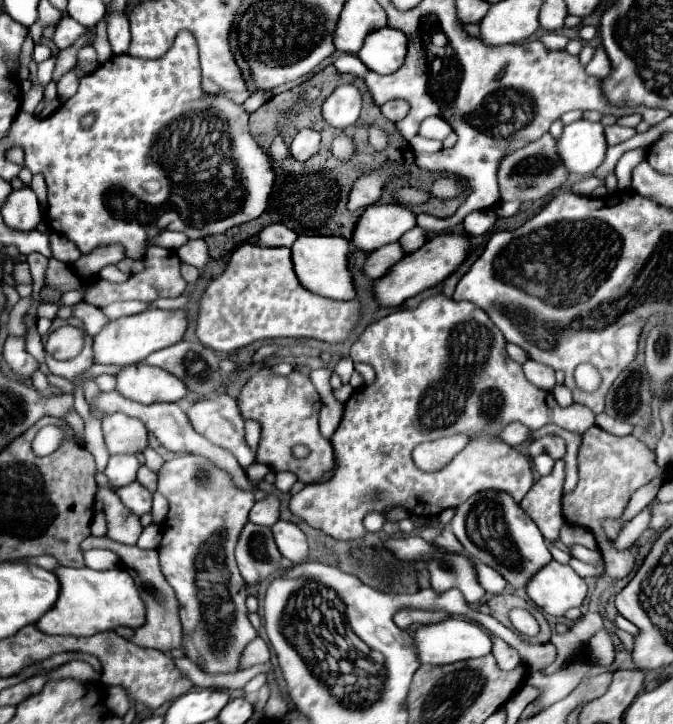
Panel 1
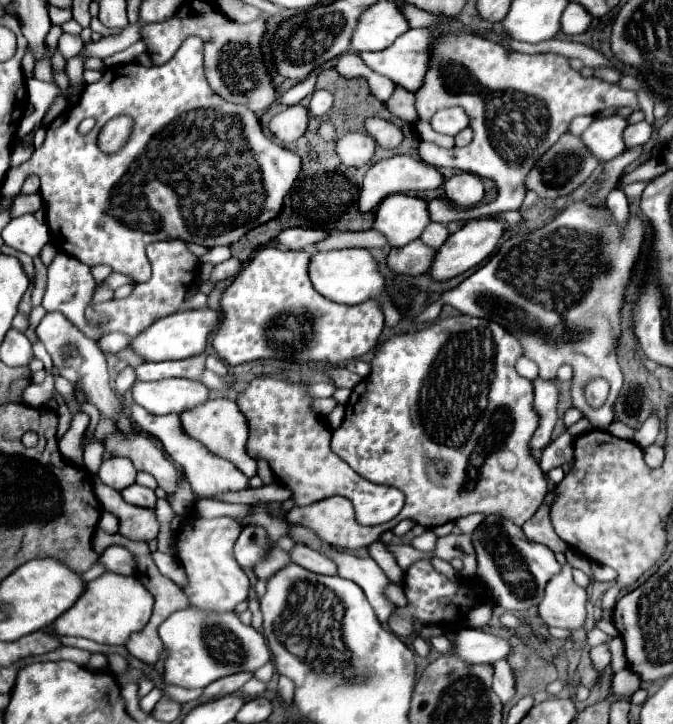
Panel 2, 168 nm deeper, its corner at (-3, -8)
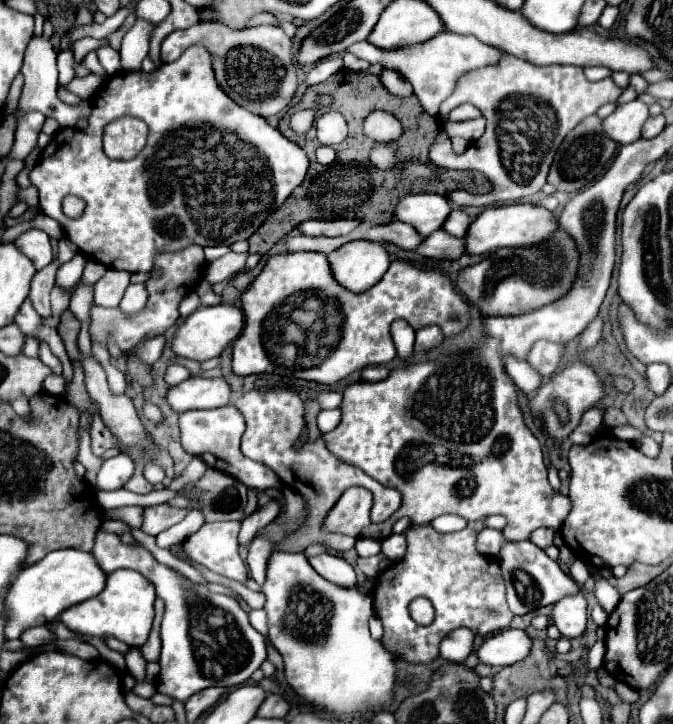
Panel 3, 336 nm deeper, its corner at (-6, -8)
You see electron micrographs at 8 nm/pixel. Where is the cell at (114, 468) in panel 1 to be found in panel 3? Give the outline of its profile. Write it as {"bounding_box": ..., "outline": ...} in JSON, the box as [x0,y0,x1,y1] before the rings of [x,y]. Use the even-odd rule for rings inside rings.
{"bounding_box":[96,455,134,491],"outline":[[[116,455],[104,461],[102,469],[98,471],[98,479],[96,485],[102,491],[114,491],[114,489],[122,489],[126,485],[126,481],[132,477],[134,473],[134,463],[128,455]]]}

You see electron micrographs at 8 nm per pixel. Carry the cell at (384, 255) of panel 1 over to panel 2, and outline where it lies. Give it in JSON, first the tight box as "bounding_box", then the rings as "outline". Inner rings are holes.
{"bounding_box":[387,239,435,275],"outline":[[[415,239],[405,247],[391,249],[391,253],[387,255],[387,267],[397,275],[423,275],[431,265],[431,259],[435,255],[433,251],[435,249]]]}

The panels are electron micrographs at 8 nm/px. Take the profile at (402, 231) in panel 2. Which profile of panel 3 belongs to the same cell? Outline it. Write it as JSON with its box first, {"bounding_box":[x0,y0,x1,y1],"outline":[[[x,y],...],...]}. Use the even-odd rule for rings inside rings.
{"bounding_box":[396,193,452,237],"outline":[[[436,193],[406,195],[396,207],[396,219],[410,223],[422,237],[440,229],[448,219],[452,205],[446,197]]]}

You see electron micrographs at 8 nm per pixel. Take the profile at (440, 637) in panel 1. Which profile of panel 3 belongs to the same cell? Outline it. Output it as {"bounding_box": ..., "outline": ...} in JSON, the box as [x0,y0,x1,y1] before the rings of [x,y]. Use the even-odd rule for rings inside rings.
{"bounding_box":[478,629,532,665],"outline":[[[504,629],[486,637],[480,645],[478,659],[488,665],[514,665],[522,661],[532,647],[532,637],[524,629]]]}

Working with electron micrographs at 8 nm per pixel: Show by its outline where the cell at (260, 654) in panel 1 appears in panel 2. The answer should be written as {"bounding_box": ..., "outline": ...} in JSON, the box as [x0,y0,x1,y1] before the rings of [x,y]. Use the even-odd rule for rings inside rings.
{"bounding_box":[201,671,253,701],"outline":[[[247,671],[235,673],[235,675],[227,675],[227,677],[221,677],[221,679],[217,679],[217,681],[213,681],[211,685],[205,687],[205,693],[203,693],[201,701],[231,695],[231,693],[235,693],[241,685],[245,685],[251,677],[253,677],[253,673],[247,673]]]}

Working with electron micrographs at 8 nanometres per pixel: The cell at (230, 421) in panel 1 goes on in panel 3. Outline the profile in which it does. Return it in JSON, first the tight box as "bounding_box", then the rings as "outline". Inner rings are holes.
{"bounding_box":[180,405,284,491],"outline":[[[226,405],[210,411],[184,411],[180,415],[180,433],[182,433],[182,447],[186,453],[202,459],[208,467],[216,467],[226,475],[234,475],[246,487],[252,487],[258,491],[264,491],[270,487],[274,489],[284,487],[280,477],[270,467],[242,455],[240,439],[244,433],[244,417],[234,405]]]}

